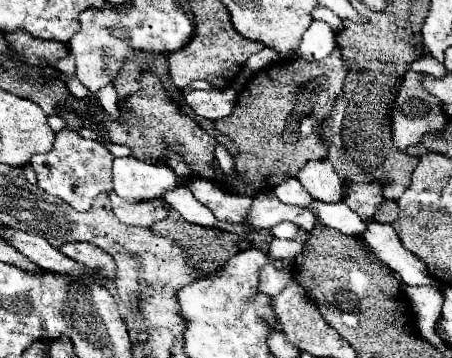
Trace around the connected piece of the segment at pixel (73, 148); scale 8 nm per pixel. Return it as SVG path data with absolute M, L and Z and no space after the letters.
M69 129L57 131L53 149L45 155L35 155L31 159L31 165L37 171L37 179L39 179L37 185L43 191L63 199L77 211L87 211L99 193L107 193L113 189L113 179L111 179L113 155L111 155L111 151L101 141L83 139L79 133L69 131Z

